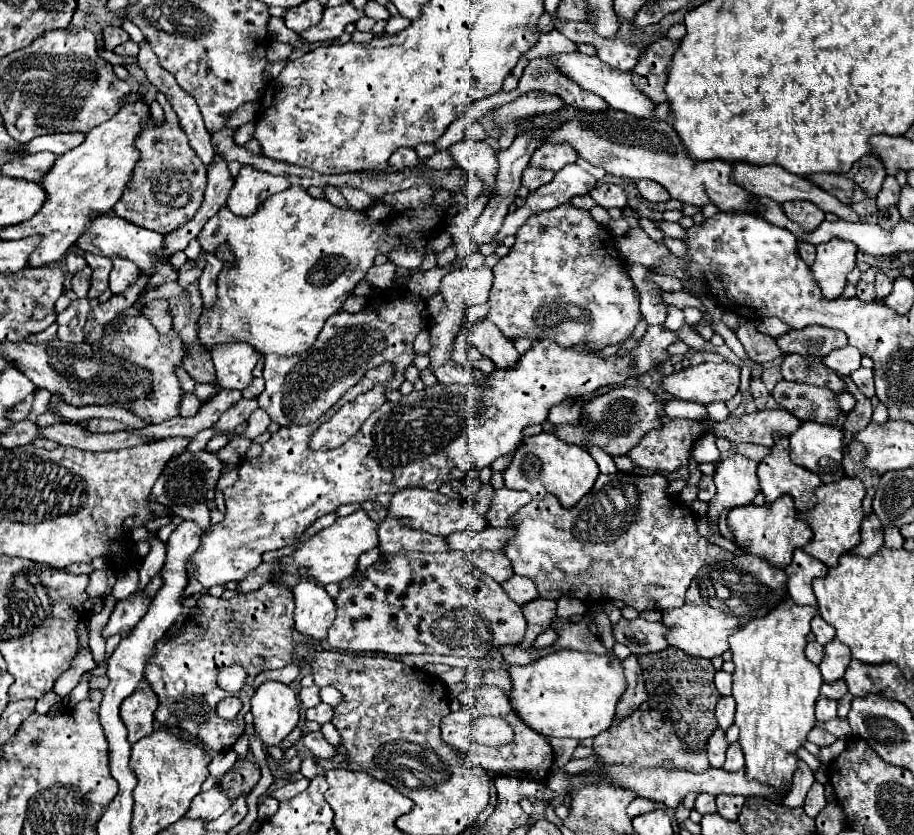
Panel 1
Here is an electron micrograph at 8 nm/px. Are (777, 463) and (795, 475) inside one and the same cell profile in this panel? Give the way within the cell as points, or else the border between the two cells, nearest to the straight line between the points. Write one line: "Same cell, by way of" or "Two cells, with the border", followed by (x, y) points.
Same cell, by way of (787, 469)

